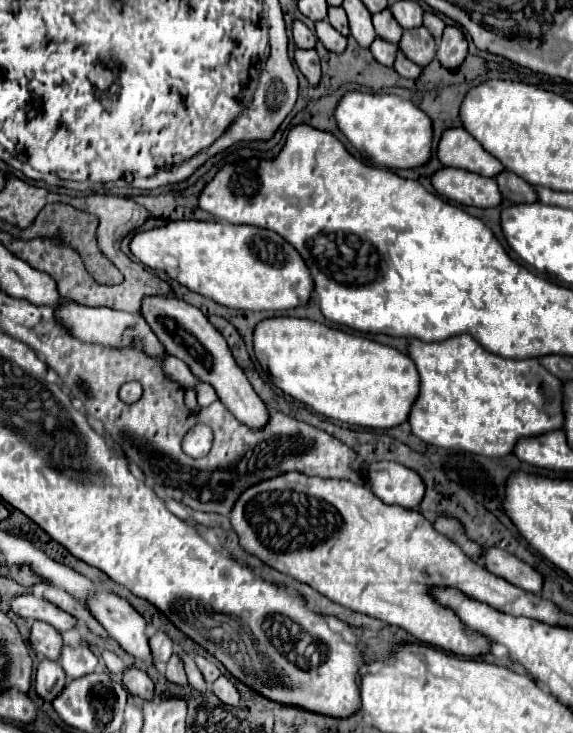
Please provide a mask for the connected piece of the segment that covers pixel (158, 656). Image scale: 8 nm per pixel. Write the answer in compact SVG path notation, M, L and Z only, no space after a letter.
M156 631L156 635L150 639L150 649L154 653L154 663L166 665L166 661L174 653L174 643L164 631Z

